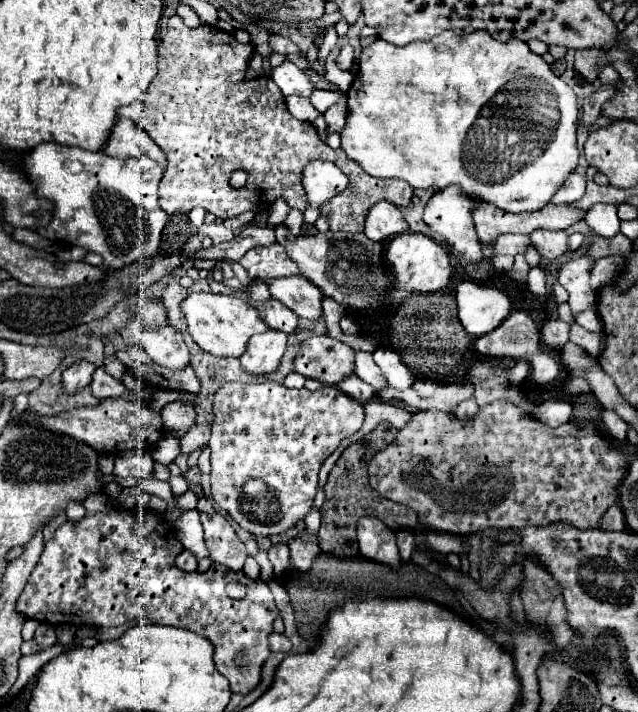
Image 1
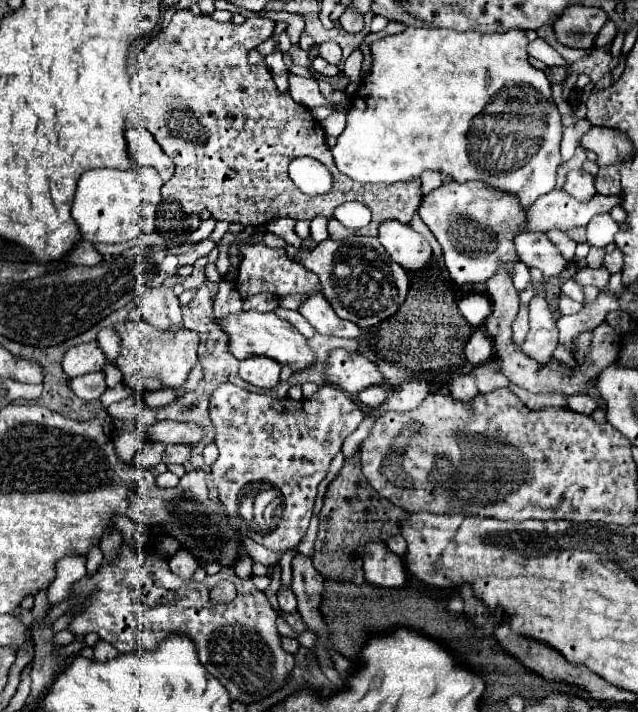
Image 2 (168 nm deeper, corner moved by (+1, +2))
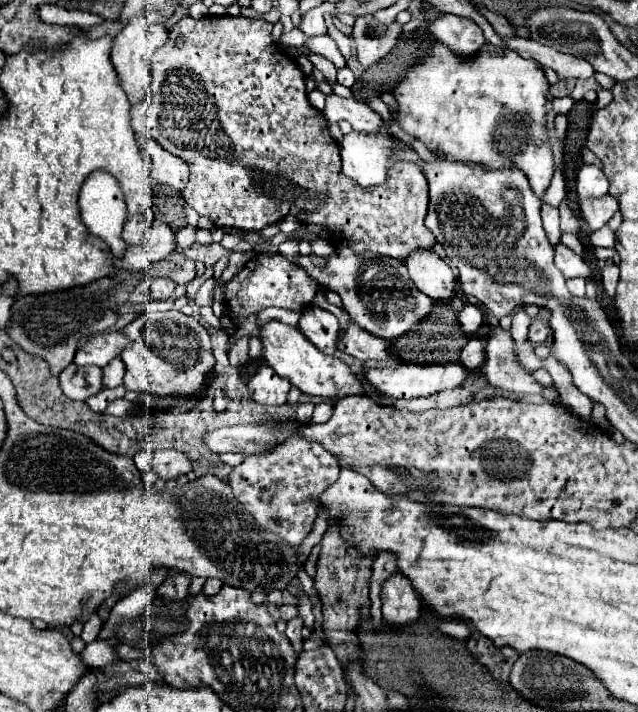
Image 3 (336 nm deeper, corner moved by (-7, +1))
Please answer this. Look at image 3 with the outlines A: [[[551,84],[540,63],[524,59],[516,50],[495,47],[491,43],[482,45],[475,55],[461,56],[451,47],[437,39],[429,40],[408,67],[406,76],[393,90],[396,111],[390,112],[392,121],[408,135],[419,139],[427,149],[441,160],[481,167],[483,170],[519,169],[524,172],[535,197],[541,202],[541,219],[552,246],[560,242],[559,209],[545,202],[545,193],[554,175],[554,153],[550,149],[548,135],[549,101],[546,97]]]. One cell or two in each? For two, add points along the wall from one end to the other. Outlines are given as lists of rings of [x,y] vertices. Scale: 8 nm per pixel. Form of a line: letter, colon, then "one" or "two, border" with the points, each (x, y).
A: one

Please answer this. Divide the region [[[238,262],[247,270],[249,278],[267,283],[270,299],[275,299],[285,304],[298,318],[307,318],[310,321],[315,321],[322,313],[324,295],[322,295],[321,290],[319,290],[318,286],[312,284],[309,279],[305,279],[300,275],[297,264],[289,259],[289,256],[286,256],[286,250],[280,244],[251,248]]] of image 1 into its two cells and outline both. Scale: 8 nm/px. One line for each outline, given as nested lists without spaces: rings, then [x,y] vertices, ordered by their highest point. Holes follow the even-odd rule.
[[[278,243],[251,248],[238,262],[247,270],[249,278],[265,283],[273,278],[300,275],[297,264],[286,256],[286,250]]]
[[[302,275],[273,278],[267,287],[270,299],[278,300],[290,308],[298,318],[315,321],[322,313],[322,295],[318,286]]]

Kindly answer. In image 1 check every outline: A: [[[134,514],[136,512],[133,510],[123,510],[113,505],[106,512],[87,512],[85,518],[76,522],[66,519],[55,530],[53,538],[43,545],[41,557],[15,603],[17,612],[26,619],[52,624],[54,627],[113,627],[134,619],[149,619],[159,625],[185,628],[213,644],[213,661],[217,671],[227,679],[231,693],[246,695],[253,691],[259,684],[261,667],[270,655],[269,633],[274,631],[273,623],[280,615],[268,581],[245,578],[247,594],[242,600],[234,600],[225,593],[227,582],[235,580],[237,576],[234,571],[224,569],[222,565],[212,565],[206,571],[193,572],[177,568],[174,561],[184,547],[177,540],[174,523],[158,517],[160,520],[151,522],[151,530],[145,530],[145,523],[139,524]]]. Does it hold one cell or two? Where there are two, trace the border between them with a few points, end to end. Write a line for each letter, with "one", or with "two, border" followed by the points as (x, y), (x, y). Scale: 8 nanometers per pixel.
A: one

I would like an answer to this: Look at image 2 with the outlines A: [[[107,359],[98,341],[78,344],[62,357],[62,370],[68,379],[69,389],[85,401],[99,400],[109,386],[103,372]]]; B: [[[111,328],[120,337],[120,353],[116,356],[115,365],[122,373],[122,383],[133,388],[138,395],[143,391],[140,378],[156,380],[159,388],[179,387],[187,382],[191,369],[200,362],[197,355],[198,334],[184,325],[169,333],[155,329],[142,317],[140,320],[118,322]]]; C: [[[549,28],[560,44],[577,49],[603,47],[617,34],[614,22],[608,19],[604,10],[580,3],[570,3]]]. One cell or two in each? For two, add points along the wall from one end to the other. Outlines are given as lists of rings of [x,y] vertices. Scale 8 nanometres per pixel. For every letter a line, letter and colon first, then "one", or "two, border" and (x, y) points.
A: two, border (102, 370), (75, 375), (69, 379)
B: one
C: two, border (608, 19), (595, 36), (593, 41), (595, 46)

